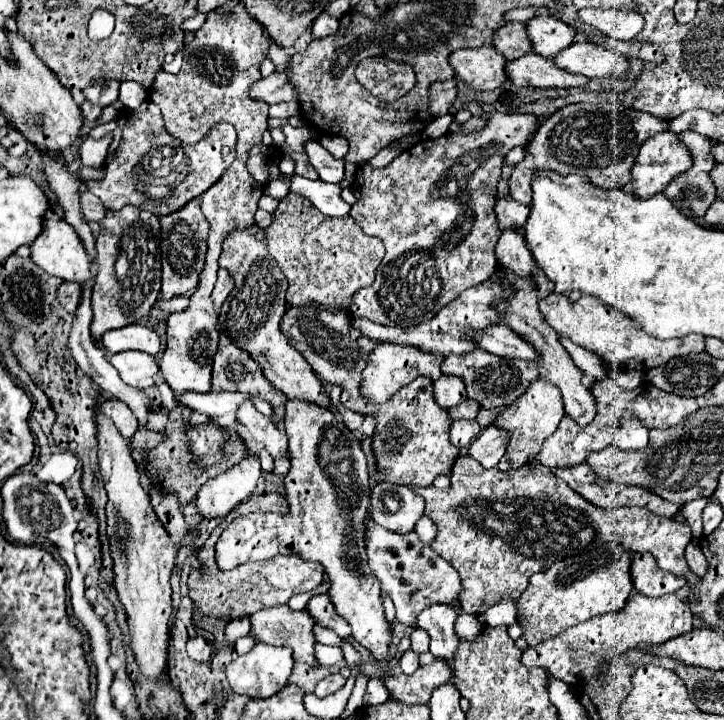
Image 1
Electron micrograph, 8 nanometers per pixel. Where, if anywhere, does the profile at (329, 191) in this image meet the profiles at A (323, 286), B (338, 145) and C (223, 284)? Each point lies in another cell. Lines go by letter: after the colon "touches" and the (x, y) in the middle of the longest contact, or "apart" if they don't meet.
A: touches (316, 206)
B: apart
C: apart

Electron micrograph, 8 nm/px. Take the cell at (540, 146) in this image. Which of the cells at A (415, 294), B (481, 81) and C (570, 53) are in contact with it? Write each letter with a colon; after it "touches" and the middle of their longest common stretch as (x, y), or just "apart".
A: touches (535, 133)
B: apart
C: apart

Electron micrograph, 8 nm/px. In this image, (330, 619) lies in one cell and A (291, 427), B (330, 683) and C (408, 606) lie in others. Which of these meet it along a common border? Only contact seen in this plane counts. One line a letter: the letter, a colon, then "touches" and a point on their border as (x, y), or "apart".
A: touches (338, 613)
B: apart
C: apart

